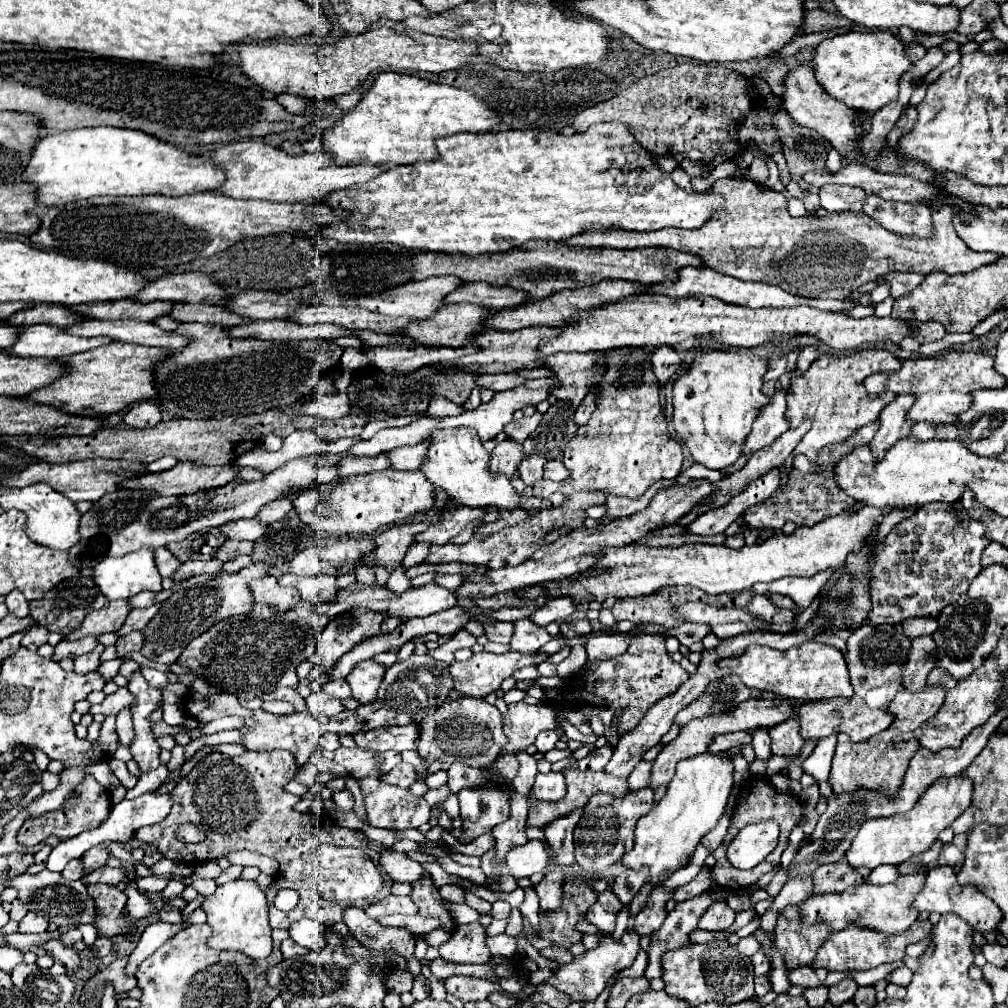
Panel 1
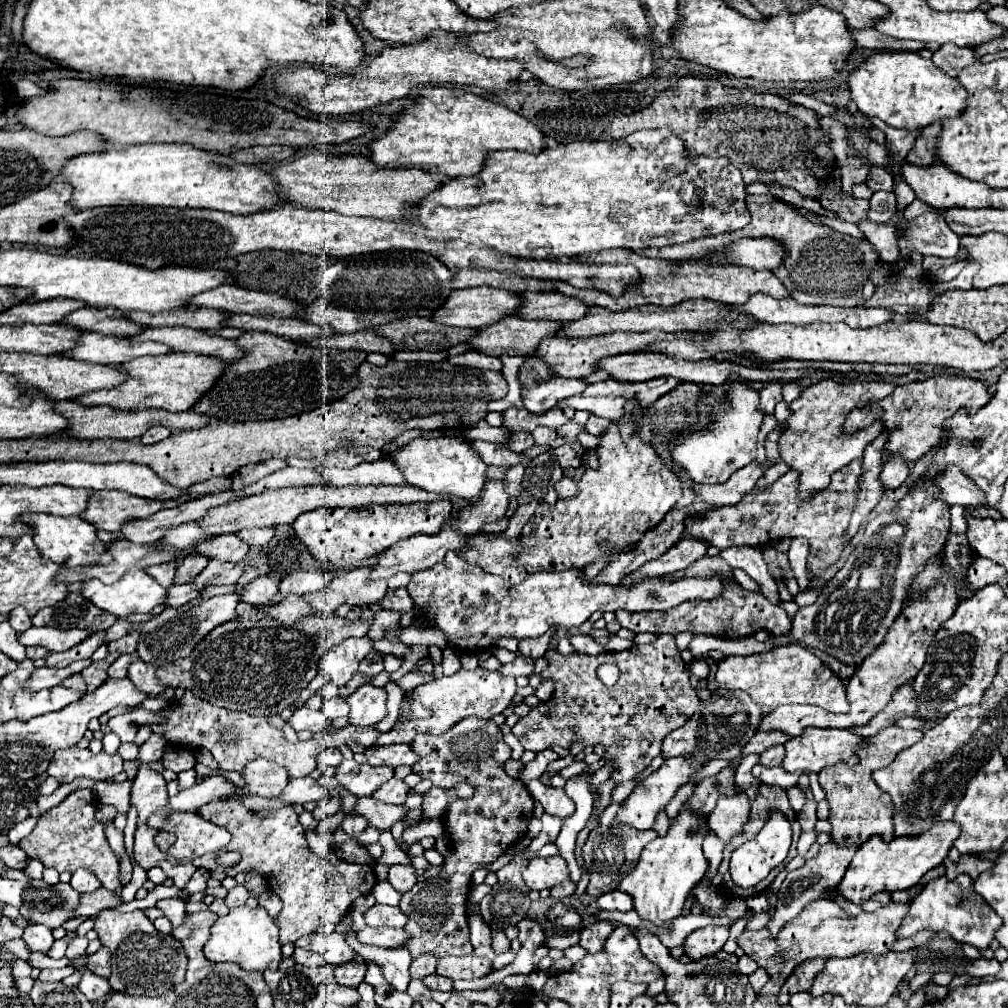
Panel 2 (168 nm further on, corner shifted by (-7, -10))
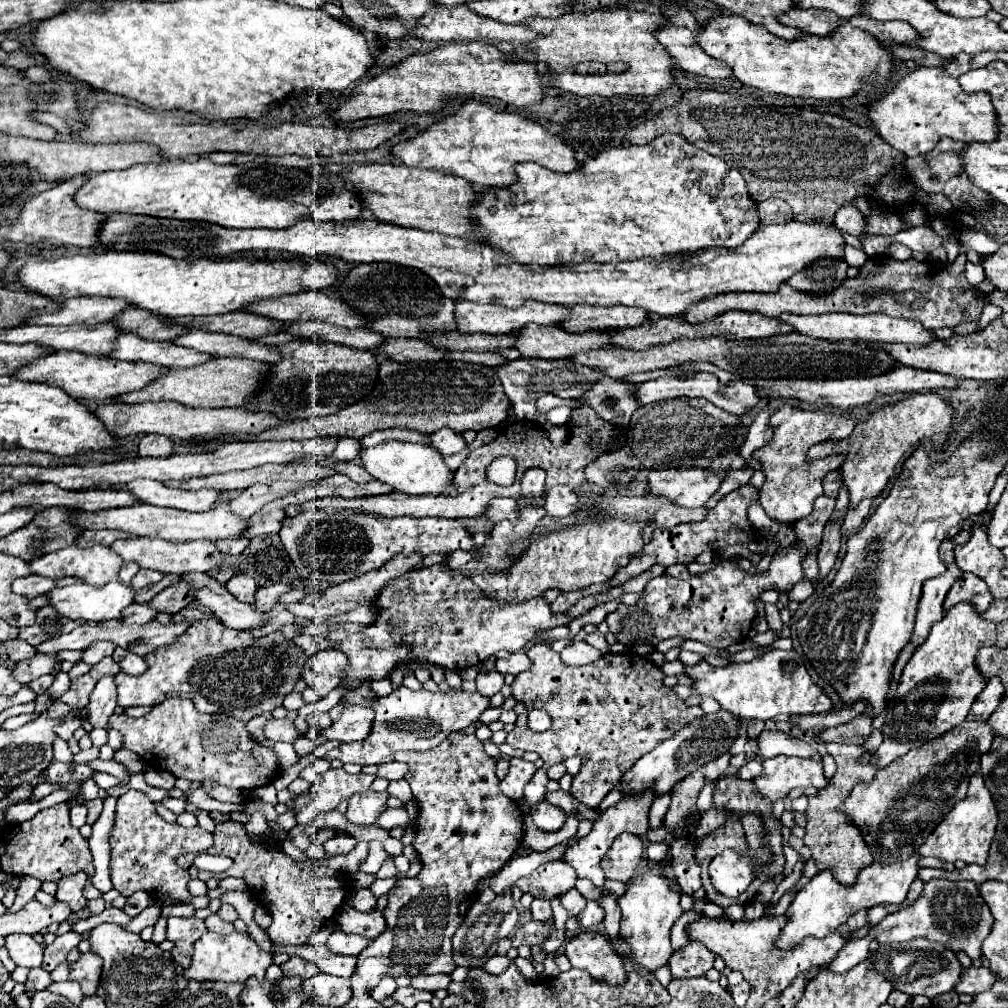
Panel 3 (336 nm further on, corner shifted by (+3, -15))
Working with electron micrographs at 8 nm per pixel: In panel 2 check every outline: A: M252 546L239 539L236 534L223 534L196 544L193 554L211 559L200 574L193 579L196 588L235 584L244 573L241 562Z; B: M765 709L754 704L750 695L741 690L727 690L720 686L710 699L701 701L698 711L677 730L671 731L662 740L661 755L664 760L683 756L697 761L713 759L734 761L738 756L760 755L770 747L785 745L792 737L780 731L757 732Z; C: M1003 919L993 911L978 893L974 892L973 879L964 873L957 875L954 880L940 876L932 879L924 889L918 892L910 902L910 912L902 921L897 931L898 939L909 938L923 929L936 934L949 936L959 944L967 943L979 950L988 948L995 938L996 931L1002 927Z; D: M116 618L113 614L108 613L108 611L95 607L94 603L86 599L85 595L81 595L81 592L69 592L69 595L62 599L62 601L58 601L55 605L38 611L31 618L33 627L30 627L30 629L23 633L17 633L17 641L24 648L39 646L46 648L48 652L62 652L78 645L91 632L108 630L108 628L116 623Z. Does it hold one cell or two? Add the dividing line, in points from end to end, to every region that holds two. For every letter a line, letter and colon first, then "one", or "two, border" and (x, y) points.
A: two, border (211, 560), (213, 558), (240, 562)
B: two, border (756, 731), (740, 748), (741, 755)
C: one
D: two, border (33, 626), (46, 625), (62, 630), (81, 628), (91, 631)

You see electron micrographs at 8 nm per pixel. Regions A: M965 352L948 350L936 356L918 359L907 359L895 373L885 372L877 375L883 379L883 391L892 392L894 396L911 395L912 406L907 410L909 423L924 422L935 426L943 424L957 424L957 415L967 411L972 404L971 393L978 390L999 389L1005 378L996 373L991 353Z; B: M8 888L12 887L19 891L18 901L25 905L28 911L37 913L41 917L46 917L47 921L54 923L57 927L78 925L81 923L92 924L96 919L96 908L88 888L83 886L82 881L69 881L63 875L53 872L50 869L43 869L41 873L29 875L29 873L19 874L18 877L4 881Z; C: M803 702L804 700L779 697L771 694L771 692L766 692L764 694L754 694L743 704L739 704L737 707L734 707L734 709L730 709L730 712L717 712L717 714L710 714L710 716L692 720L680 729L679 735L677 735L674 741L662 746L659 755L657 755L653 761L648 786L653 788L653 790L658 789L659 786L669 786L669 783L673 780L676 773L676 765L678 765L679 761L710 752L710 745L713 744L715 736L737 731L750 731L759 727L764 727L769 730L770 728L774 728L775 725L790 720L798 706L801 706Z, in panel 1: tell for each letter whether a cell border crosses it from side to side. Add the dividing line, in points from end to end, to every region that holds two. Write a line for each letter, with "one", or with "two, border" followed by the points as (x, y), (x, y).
A: one
B: one
C: one

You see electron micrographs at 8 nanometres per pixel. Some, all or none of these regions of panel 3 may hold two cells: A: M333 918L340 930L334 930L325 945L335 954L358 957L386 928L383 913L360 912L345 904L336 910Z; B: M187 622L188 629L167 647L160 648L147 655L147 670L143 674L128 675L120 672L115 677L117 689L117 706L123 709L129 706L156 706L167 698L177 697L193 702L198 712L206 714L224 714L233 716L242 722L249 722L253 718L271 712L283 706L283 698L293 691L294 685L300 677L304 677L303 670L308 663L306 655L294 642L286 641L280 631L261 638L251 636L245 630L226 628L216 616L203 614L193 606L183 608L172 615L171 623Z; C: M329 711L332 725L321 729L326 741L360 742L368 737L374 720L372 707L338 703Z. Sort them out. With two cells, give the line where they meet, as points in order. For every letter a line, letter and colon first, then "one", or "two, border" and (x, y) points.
A: two, border (340, 930), (363, 935), (371, 939)
B: one
C: one

